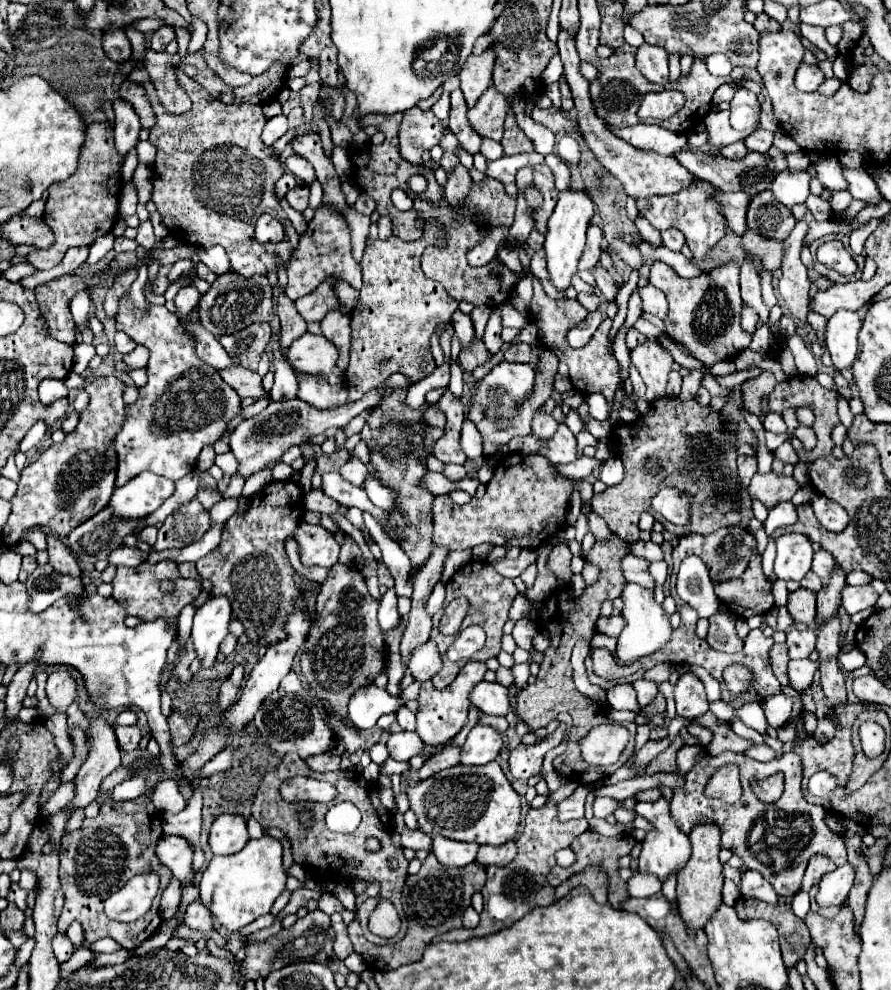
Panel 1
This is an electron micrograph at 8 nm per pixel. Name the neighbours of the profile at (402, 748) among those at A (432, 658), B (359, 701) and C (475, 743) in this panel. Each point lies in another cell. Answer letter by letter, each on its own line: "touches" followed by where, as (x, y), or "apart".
A: apart
B: apart
C: apart

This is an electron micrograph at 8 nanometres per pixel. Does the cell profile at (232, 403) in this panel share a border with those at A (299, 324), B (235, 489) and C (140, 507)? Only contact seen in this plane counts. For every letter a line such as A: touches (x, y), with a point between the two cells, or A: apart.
A: apart
B: apart
C: touches (142, 472)

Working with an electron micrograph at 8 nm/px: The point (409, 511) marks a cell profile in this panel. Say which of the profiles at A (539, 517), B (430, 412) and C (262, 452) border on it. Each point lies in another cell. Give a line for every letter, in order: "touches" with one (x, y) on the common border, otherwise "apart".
A: touches (431, 522)
B: touches (422, 416)
C: touches (388, 395)

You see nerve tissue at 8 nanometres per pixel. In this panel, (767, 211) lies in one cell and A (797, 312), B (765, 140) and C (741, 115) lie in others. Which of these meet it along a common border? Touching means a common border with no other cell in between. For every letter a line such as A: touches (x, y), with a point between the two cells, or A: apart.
A: touches (791, 231)
B: apart
C: apart

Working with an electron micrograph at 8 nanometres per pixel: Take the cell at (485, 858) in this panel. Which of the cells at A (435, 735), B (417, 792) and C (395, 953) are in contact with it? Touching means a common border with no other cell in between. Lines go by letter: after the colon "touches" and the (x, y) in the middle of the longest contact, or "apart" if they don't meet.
A: apart
B: touches (497, 845)
C: touches (479, 864)

